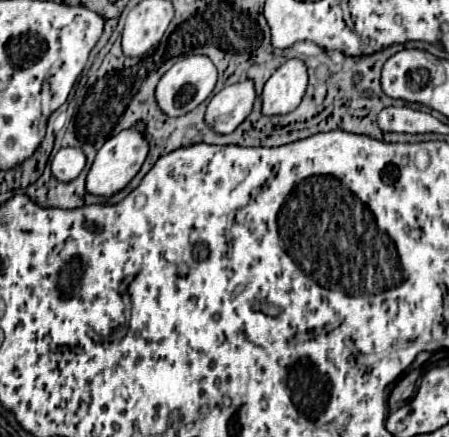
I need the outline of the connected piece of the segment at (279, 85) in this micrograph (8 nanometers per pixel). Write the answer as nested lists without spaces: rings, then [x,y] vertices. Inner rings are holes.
[[[291,58],[281,64],[263,88],[263,114],[273,116],[295,110],[305,94],[307,76],[307,66],[299,58]]]

